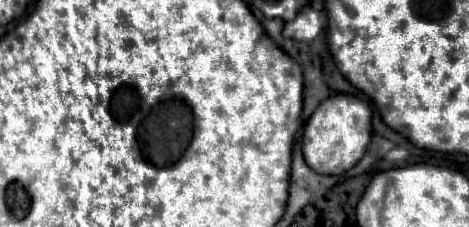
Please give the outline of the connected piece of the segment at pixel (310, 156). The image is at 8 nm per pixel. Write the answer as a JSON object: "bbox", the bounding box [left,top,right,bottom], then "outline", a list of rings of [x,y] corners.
{"bbox":[304,94,370,174],"outline":[[[334,94],[314,110],[304,128],[304,160],[318,174],[342,174],[356,166],[358,160],[364,156],[370,136],[370,106],[352,94]]]}

